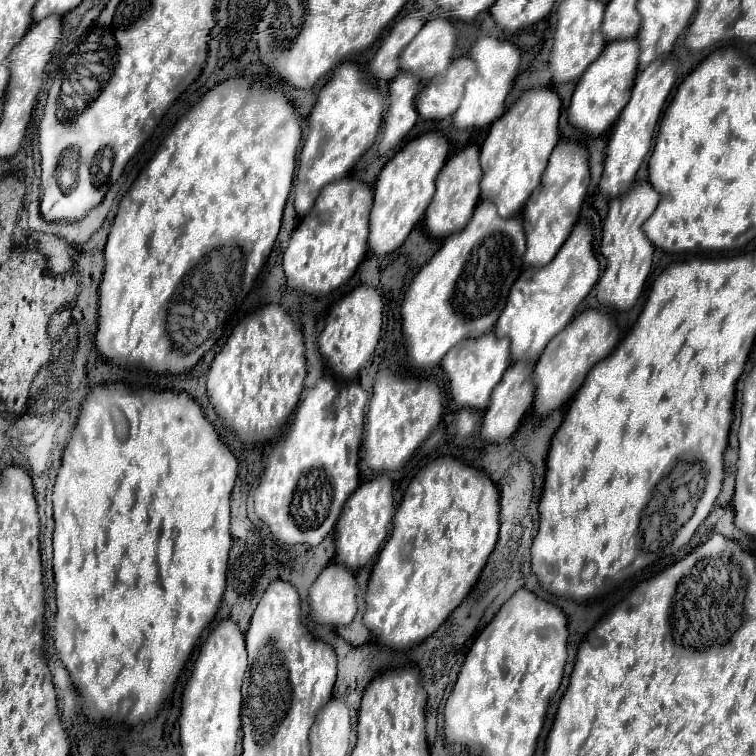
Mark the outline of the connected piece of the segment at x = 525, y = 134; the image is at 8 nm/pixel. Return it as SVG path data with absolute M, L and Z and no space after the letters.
M551 87L525 89L505 113L491 123L489 133L481 147L481 197L493 199L499 217L519 213L541 181L547 159L559 141L559 95Z

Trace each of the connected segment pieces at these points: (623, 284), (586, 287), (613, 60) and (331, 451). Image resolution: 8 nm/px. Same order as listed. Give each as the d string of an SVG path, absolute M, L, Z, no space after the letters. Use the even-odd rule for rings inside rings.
M635 181L627 193L609 201L609 213L601 233L601 255L607 261L605 273L597 283L597 299L619 311L629 311L643 291L653 261L653 245L641 231L643 223L659 205L659 193L649 181Z
M577 221L561 251L545 267L529 267L513 283L505 311L495 323L495 335L511 341L511 361L537 361L549 339L557 335L575 315L579 303L599 279L599 261L593 255L593 233L585 221Z
M635 37L611 41L605 45L603 53L581 75L575 93L571 97L567 113L573 127L583 129L589 135L601 135L619 119L619 113L629 101L629 91L637 75L637 57L639 57L639 43Z
M321 377L307 397L297 405L289 431L281 435L267 457L267 465L253 493L255 515L271 529L281 543L307 543L317 547L335 527L345 499L359 487L359 447L363 439L367 393L357 381Z

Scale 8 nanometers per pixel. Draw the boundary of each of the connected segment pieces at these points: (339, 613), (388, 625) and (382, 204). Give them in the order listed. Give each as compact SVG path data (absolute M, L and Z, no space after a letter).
M329 563L309 589L311 617L325 625L349 625L357 613L357 581L341 563Z
M439 457L435 461L431 461L429 465L425 465L409 483L405 495L403 495L403 503L399 505L395 517L393 517L393 533L389 537L389 541L385 543L385 547L381 549L377 563L373 567L371 579L369 579L369 587L367 587L367 611L363 615L363 623L373 631L373 635L377 637L377 641L385 647L391 649L403 649L403 647L411 647L411 645L419 645L423 639L427 639L449 615L451 611L465 599L465 595L469 593L469 589L475 585L475 581L479 579L481 569L485 567L491 551L495 549L497 543L497 535L499 535L499 489L495 487L495 483L489 479L489 475L481 469L475 469L455 457Z
M427 131L403 145L401 151L387 161L375 183L375 203L371 209L369 253L387 255L397 251L411 229L423 219L427 205L435 193L435 177L443 169L449 153L449 141L441 131Z

